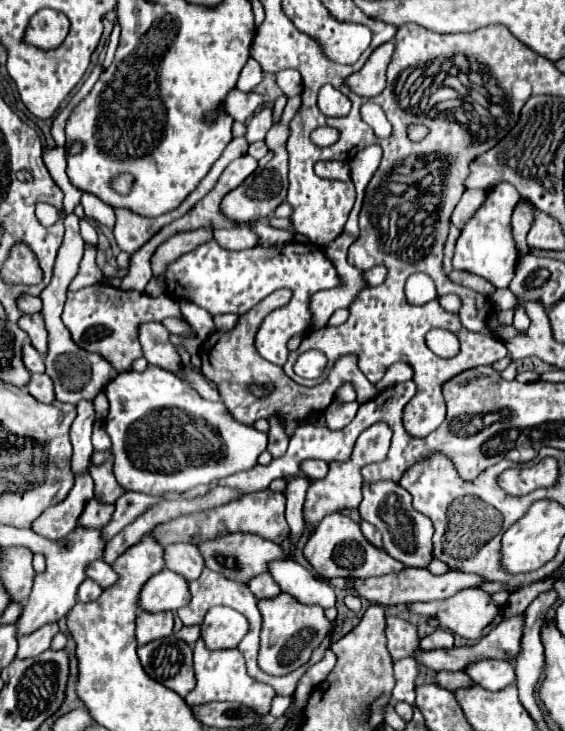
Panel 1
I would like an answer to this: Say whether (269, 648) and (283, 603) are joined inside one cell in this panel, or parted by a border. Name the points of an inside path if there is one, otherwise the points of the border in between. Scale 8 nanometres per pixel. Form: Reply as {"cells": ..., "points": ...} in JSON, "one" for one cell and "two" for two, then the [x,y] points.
{"cells":"one","points":[[274,651],[279,623]]}

